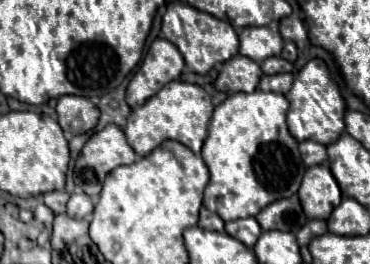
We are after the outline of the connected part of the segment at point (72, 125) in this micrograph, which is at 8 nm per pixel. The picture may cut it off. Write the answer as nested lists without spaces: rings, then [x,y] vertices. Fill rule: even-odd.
[[[63,95],[57,101],[57,115],[63,131],[79,135],[91,131],[97,125],[99,109],[87,97]]]

